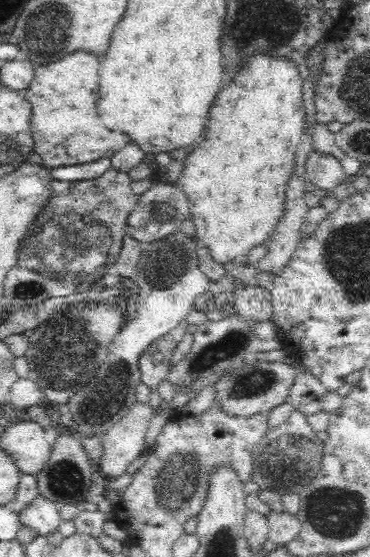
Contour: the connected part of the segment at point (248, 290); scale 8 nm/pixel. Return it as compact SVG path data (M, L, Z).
M258 282L254 285L241 284L241 287L236 287L232 294L232 305L237 315L255 321L266 321L271 318L270 291Z

